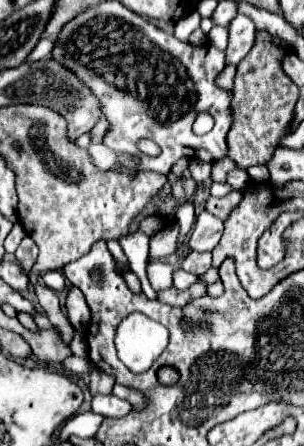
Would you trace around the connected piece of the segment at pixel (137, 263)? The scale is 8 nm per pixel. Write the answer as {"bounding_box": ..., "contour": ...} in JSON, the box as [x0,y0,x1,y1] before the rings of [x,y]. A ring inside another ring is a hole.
{"bounding_box":[121,232,155,298],"contour":[[[135,232],[135,234],[127,234],[121,238],[121,248],[127,254],[129,262],[131,262],[131,270],[137,274],[137,278],[141,280],[141,290],[149,292],[151,298],[155,298],[155,290],[149,284],[147,278],[147,264],[149,264],[149,238],[143,232]]]}

